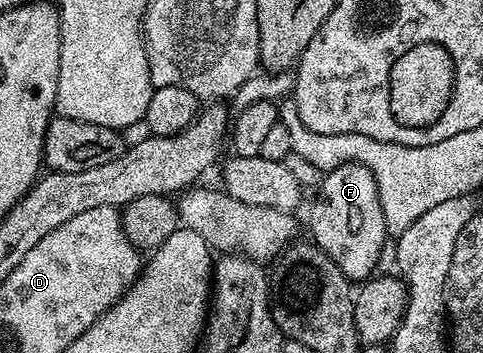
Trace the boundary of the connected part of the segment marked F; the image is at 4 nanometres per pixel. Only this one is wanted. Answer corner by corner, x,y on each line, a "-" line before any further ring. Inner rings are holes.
349,162
327,172
317,187
317,193
319,195
311,206
310,237
316,246
332,258
333,263
348,280
355,284
362,283
376,273
375,265
383,254
383,245
389,241
385,216
382,215
381,204
378,202
378,185
374,182
369,168

